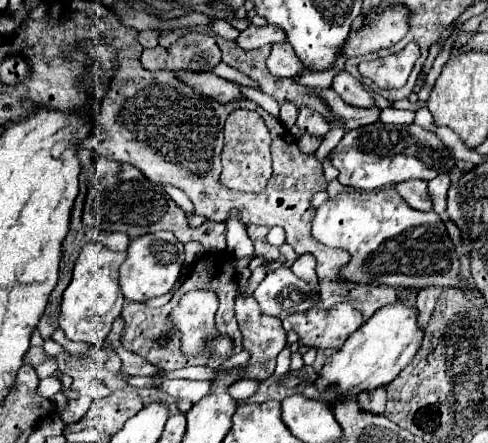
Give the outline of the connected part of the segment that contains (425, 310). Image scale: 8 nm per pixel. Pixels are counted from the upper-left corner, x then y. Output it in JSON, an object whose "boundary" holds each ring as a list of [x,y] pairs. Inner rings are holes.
{"boundary":[[[427,286],[427,288],[421,288],[417,292],[417,310],[419,310],[419,322],[423,326],[429,324],[429,316],[433,312],[433,306],[437,302],[437,298],[441,296],[441,286]]]}

